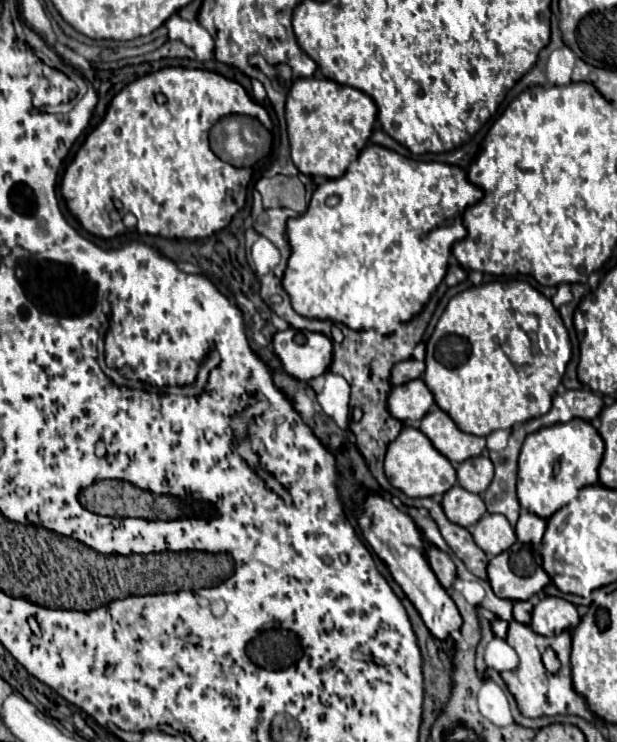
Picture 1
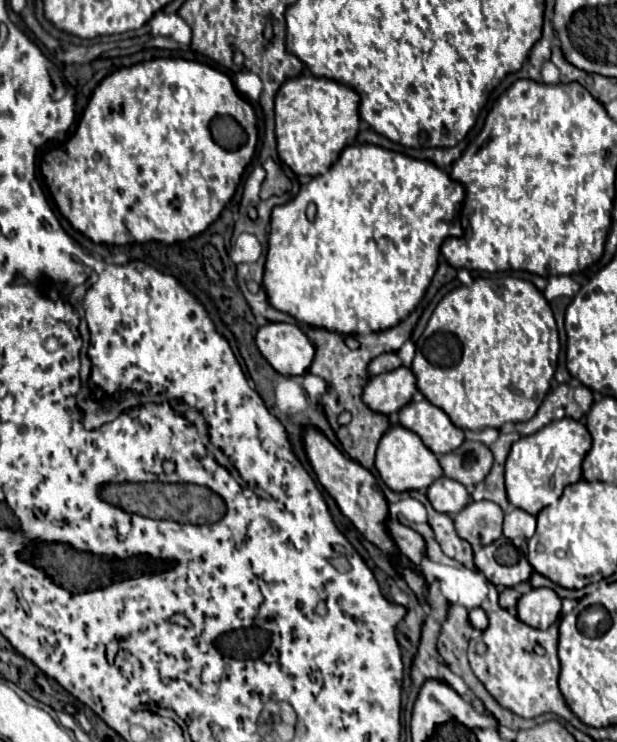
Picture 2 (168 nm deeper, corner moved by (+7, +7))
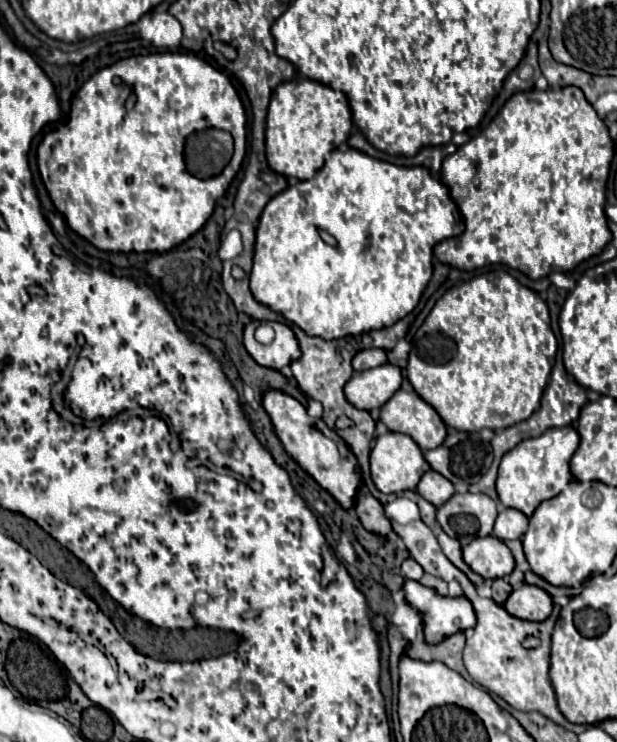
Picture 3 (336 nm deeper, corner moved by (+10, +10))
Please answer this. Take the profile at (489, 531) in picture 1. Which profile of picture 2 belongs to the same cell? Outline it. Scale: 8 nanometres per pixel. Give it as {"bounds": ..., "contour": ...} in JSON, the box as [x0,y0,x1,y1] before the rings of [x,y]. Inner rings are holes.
{"bounds":[455,500,503,546],"contour":[[[489,500],[471,502],[455,516],[455,528],[473,546],[491,544],[503,534],[503,510]]]}

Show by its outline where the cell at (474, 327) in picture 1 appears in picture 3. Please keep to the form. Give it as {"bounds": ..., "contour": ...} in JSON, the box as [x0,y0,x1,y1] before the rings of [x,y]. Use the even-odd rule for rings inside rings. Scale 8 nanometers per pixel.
{"bounds":[406,271,557,433],"contour":[[[490,271],[452,287],[436,301],[412,339],[406,371],[414,391],[438,411],[446,425],[468,433],[486,427],[504,429],[528,419],[540,407],[540,397],[552,371],[550,357],[554,357],[557,350],[548,305],[540,295],[520,285],[506,271]]]}

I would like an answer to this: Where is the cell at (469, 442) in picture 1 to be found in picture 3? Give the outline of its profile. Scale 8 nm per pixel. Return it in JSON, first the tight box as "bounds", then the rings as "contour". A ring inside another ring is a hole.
{"bounds":[380,389,446,451],"contour":[[[398,389],[382,405],[380,421],[388,431],[410,435],[422,451],[436,449],[446,437],[446,425],[440,415],[414,391]]]}

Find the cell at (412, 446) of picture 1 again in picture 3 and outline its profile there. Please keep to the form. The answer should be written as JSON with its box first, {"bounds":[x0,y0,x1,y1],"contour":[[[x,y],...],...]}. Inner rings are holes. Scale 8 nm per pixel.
{"bounds":[370,431,430,493],"contour":[[[388,431],[374,441],[374,447],[370,453],[370,477],[382,493],[400,493],[406,489],[416,489],[420,477],[428,469],[430,465],[426,463],[420,447],[408,435]]]}

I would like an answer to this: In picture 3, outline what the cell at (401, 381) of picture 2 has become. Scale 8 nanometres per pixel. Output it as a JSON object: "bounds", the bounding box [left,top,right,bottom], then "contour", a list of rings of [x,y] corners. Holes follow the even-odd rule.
{"bounds":[344,363,400,411],"contour":[[[384,363],[376,369],[354,373],[344,385],[344,395],[350,405],[364,411],[372,411],[380,409],[400,389],[400,383],[400,369],[392,363]]]}

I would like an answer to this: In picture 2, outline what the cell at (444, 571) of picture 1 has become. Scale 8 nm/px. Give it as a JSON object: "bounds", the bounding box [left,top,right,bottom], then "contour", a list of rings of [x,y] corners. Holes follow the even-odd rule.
{"bounds":[387,518,425,564],"contour":[[[393,518],[387,522],[387,528],[389,528],[389,534],[395,540],[399,552],[407,560],[411,560],[413,564],[421,564],[421,560],[425,558],[425,552],[423,552],[423,536],[419,536],[415,530],[403,526],[401,522],[397,522]]]}

